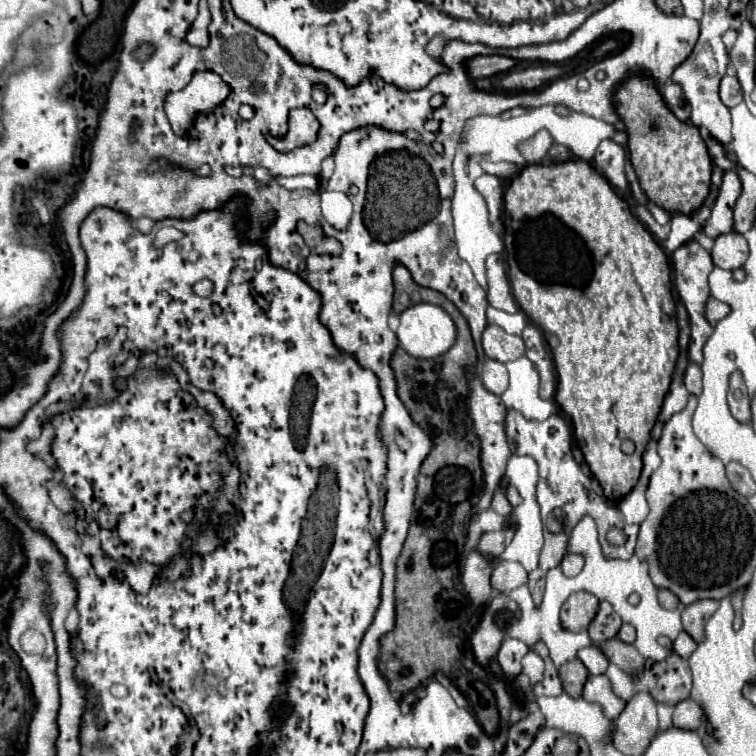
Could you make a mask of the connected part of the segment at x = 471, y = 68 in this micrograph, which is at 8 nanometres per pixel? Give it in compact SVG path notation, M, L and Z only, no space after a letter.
M474 56L466 60L466 72L470 78L486 78L494 74L504 74L510 68L514 68L518 60L512 60L508 56Z

